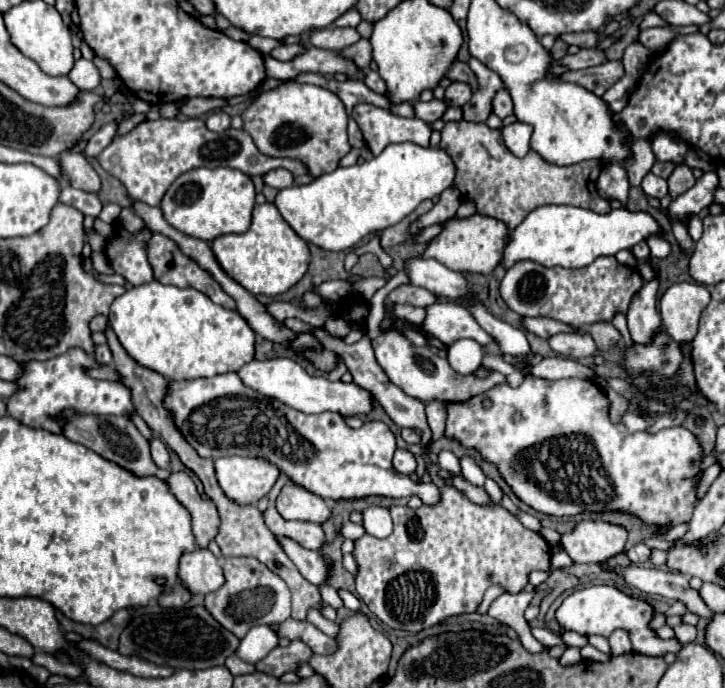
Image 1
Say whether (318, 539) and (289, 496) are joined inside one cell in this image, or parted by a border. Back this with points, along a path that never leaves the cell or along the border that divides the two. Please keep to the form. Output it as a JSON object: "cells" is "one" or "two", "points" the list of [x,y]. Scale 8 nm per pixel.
{"cells":"two","points":[[274,505],[276,511],[278,511],[278,513],[288,521],[311,521],[312,523],[321,524]]}

